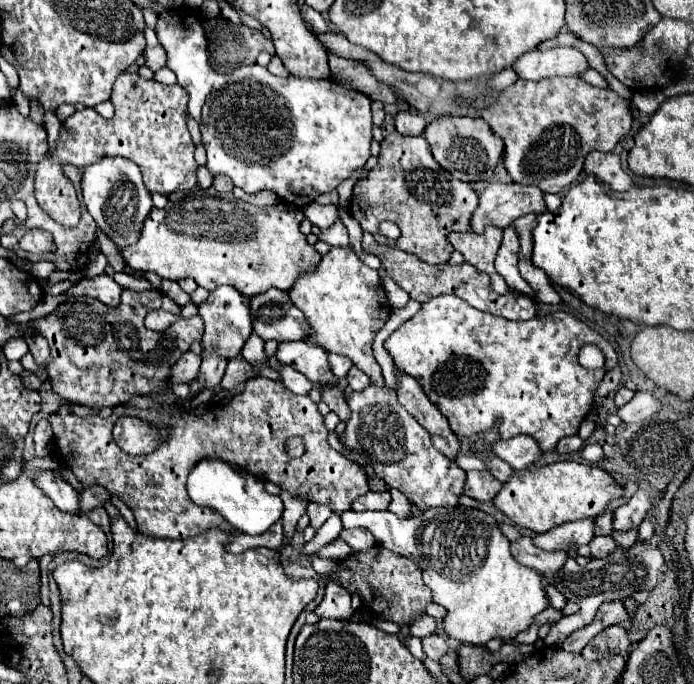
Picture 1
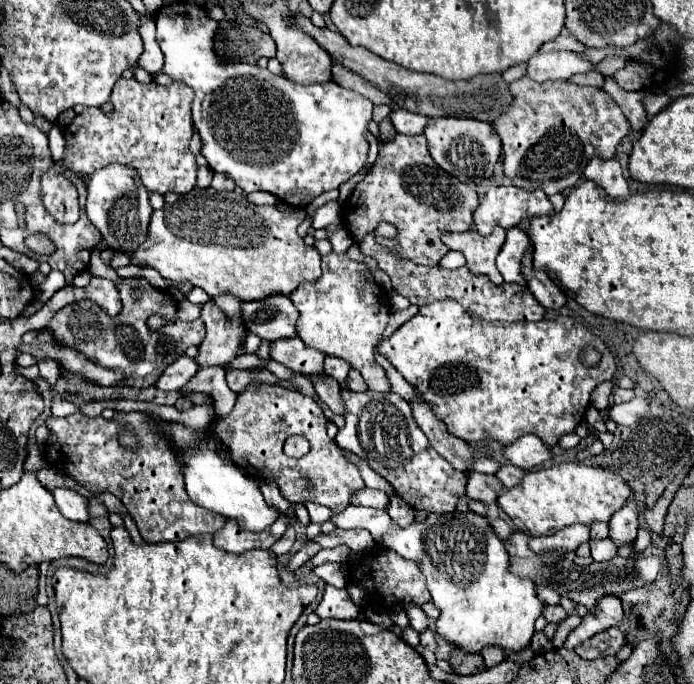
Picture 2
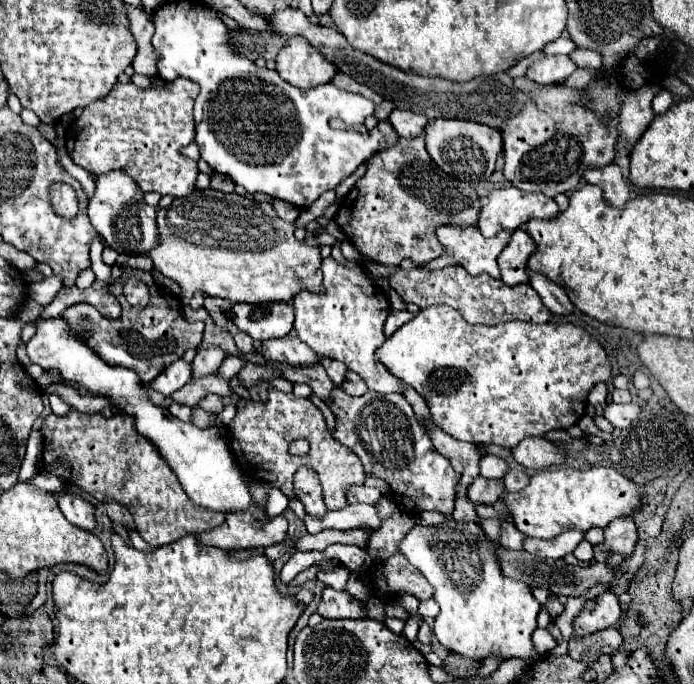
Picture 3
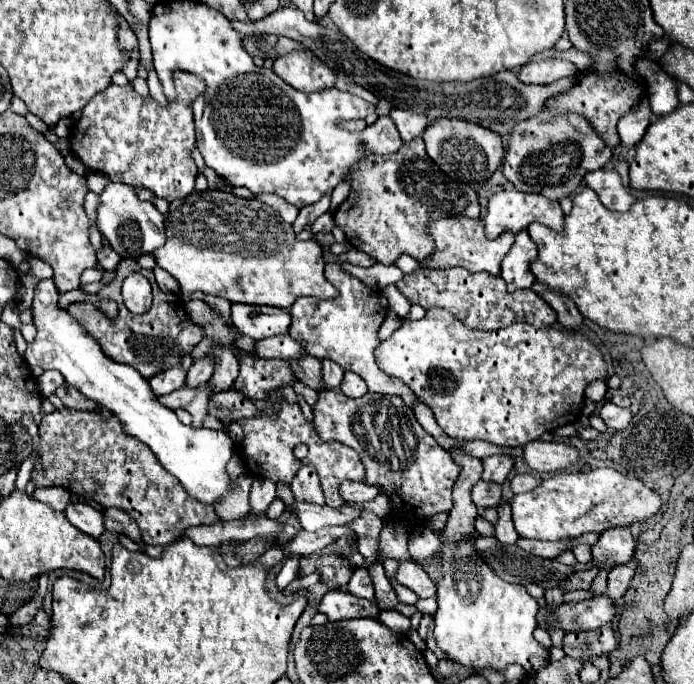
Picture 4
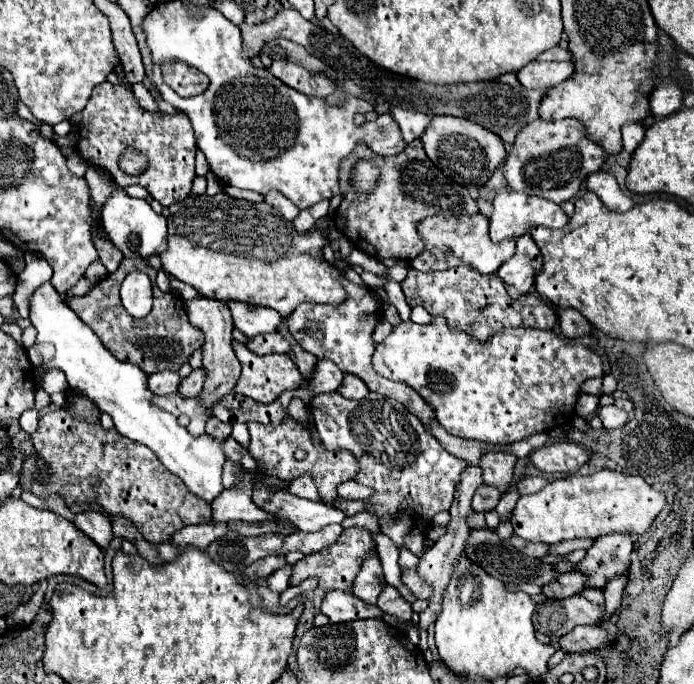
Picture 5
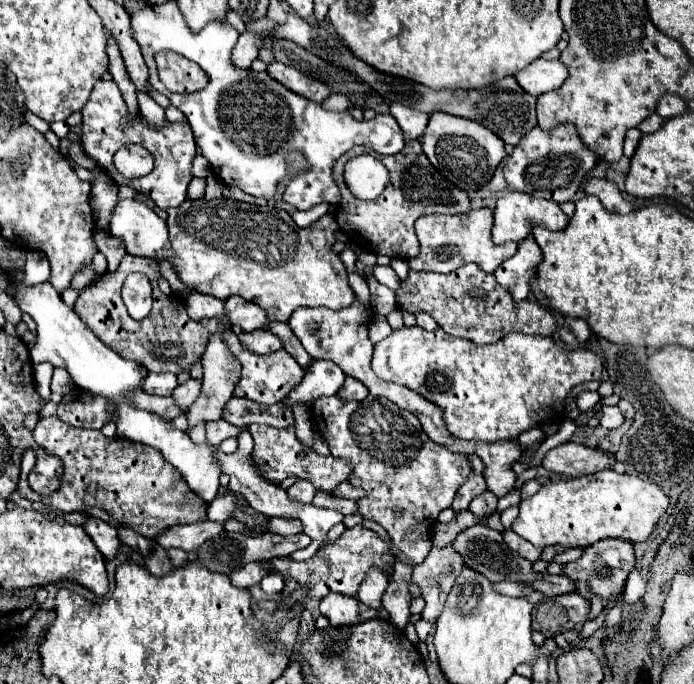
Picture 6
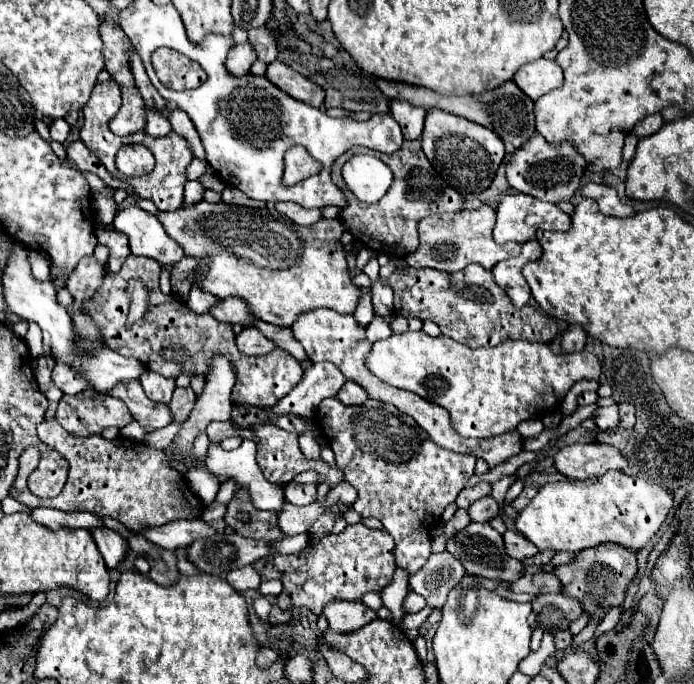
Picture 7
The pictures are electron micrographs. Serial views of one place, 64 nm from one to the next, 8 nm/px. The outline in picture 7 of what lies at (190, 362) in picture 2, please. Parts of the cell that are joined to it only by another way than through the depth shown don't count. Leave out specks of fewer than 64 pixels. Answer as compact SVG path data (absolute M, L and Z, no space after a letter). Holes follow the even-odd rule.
M146 370L144 376L140 376L140 382L142 382L142 388L146 392L146 396L150 400L164 400L164 402L170 402L172 398L172 392L176 388L176 382L174 378L166 378L166 376L160 376L152 370Z

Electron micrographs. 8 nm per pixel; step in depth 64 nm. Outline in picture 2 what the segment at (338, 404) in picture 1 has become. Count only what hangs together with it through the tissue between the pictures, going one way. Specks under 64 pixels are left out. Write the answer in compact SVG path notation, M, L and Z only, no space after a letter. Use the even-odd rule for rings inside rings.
M318 376L318 378L310 378L314 382L314 390L318 394L318 398L322 402L328 404L328 408L334 412L334 414L340 414L344 416L346 410L344 410L344 402L342 402L342 390L340 390L340 384L336 380L332 380L330 376Z

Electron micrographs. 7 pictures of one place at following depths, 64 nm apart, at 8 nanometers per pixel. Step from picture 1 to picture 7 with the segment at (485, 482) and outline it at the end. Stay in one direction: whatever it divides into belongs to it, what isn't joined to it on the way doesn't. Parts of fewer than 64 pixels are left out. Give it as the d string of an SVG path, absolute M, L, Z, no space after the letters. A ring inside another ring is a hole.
M484 496L480 500L476 500L470 508L468 514L472 518L472 522L488 522L498 514L498 502L492 496Z

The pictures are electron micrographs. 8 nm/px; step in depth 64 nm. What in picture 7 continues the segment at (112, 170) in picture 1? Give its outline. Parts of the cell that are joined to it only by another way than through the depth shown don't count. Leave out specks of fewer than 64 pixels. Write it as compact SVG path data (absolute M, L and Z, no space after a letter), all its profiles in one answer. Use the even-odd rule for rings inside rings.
M136 204L120 210L112 226L128 236L130 250L136 256L148 256L168 266L176 264L184 256L180 246L166 234L160 220Z

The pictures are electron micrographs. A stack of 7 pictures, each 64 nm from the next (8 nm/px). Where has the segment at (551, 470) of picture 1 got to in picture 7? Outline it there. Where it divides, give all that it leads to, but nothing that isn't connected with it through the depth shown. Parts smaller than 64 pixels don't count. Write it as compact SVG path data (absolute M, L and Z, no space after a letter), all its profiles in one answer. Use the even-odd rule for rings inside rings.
M608 470L598 480L546 484L518 514L514 524L524 538L538 546L538 550L552 548L556 552L580 552L602 542L616 542L626 548L640 550L658 532L670 508L672 496L662 486L618 470Z

